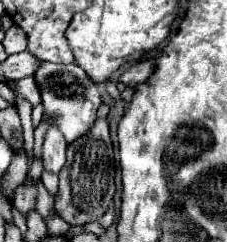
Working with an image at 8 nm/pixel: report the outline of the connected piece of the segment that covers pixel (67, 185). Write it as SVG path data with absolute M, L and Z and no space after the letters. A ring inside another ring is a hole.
M97 119L93 131L85 133L79 143L79 165L71 161L59 173L59 193L55 195L55 211L61 219L71 225L83 225L97 221L105 215L115 195L115 165L113 165L113 143L109 137L109 127L105 119Z

